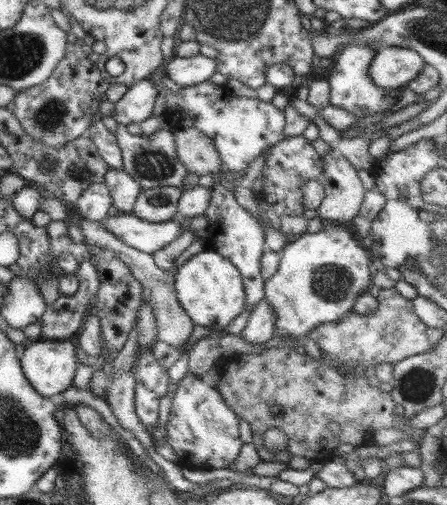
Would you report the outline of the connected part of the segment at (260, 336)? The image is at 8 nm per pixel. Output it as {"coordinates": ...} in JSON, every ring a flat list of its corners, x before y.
{"coordinates":[[264,298,251,309,247,325,240,336,249,344,263,344,274,337,276,330,275,311,271,310,269,301]]}

